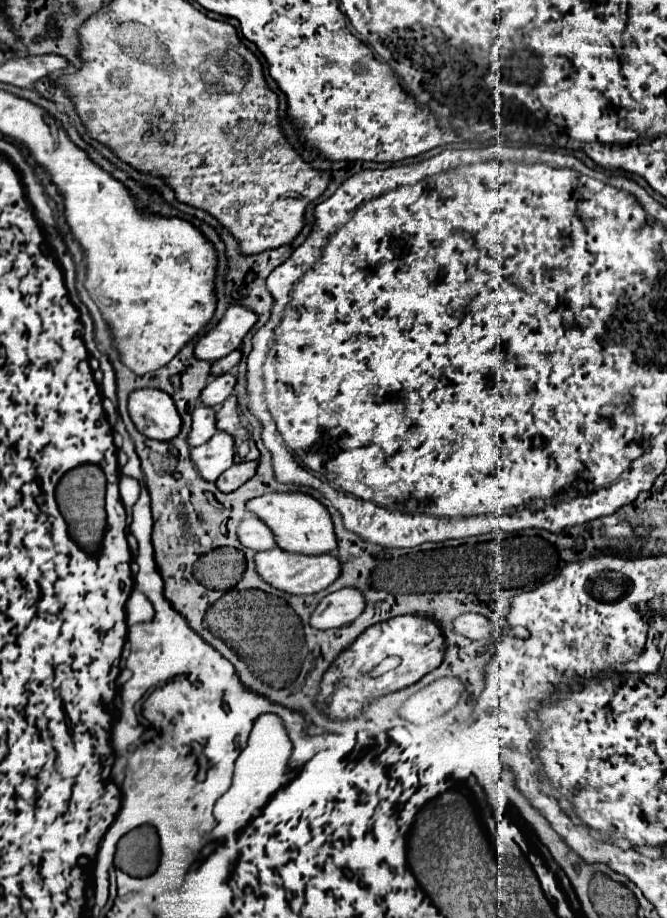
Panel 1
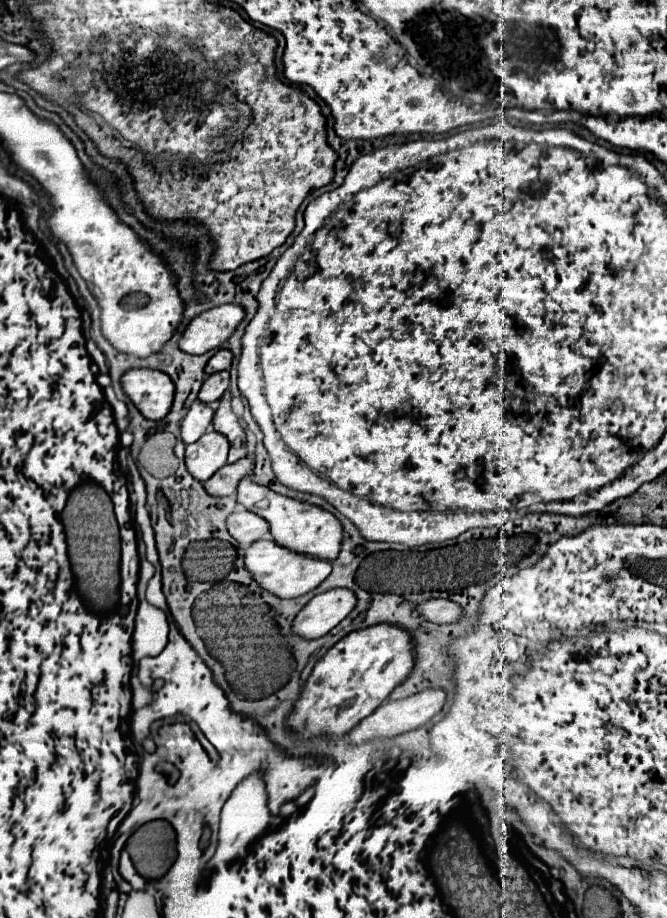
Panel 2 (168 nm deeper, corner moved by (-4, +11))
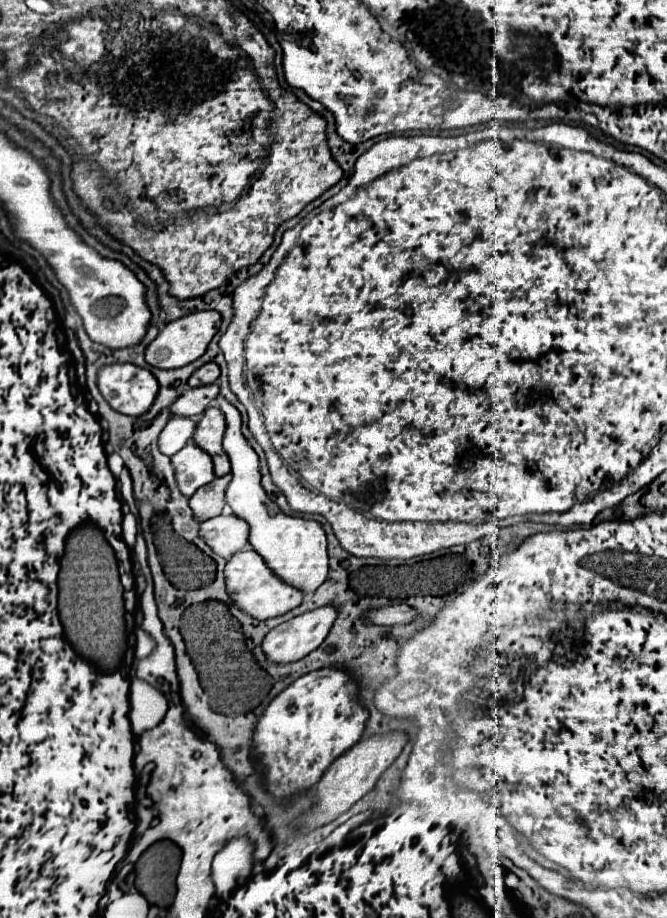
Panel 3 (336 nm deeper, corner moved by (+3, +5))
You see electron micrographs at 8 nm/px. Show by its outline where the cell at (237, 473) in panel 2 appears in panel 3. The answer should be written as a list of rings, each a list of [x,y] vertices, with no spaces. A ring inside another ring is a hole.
[[[230,474],[222,478],[214,478],[210,484],[196,490],[196,494],[190,498],[190,508],[194,516],[202,522],[212,516],[218,516],[224,508],[224,492],[230,482]]]

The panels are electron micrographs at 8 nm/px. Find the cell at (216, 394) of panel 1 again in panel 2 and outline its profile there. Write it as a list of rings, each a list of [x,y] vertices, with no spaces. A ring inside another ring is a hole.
[[[215,372],[209,378],[205,378],[203,388],[199,390],[199,400],[205,404],[211,404],[223,396],[223,392],[229,388],[229,372]]]

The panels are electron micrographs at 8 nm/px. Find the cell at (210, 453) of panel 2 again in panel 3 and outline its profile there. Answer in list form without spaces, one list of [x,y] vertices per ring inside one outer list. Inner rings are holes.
[[[188,442],[178,454],[172,456],[172,466],[176,470],[176,480],[180,492],[188,498],[204,484],[216,478],[212,458],[194,442]]]

